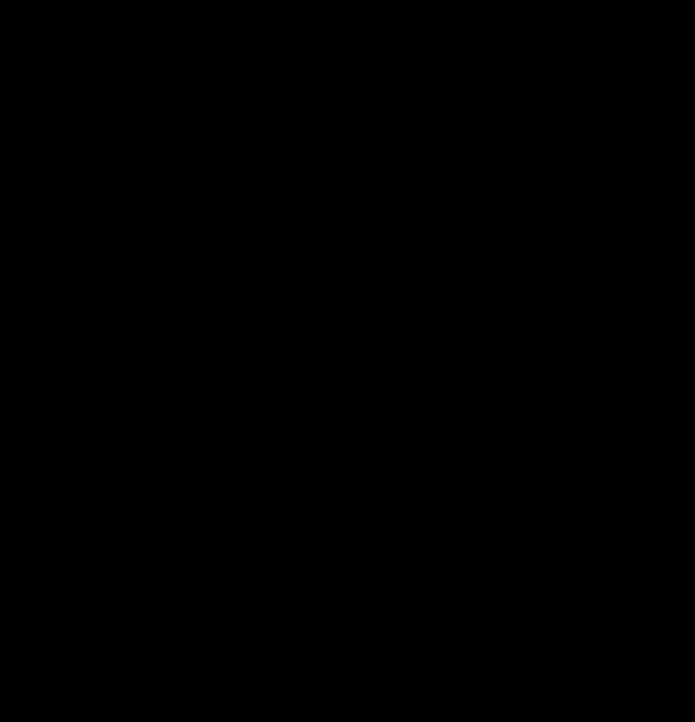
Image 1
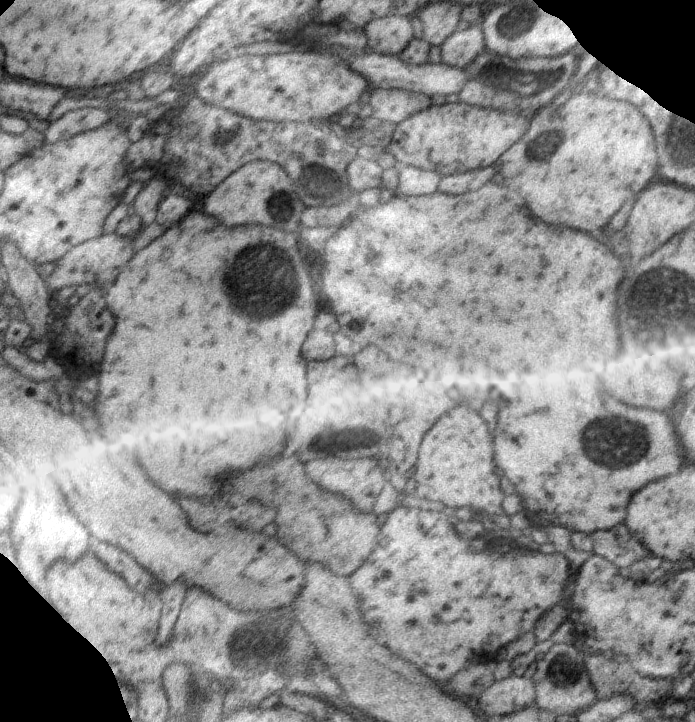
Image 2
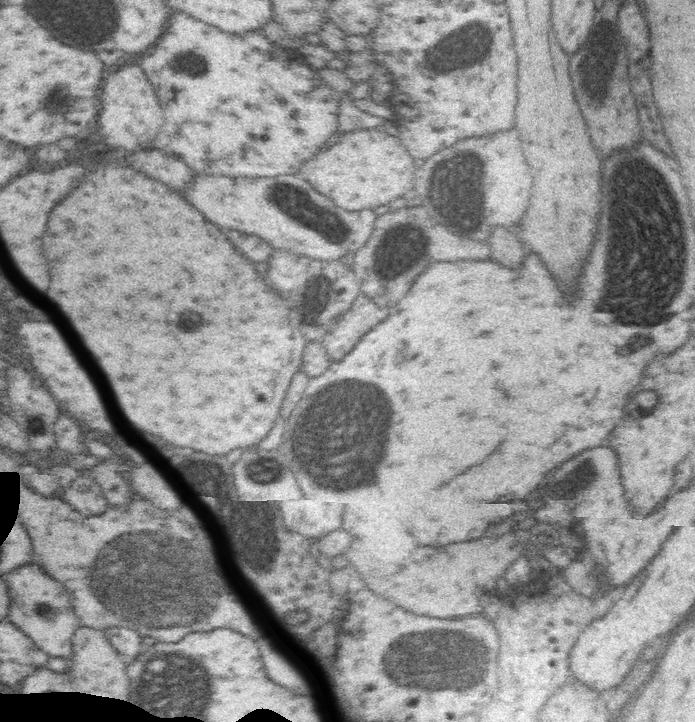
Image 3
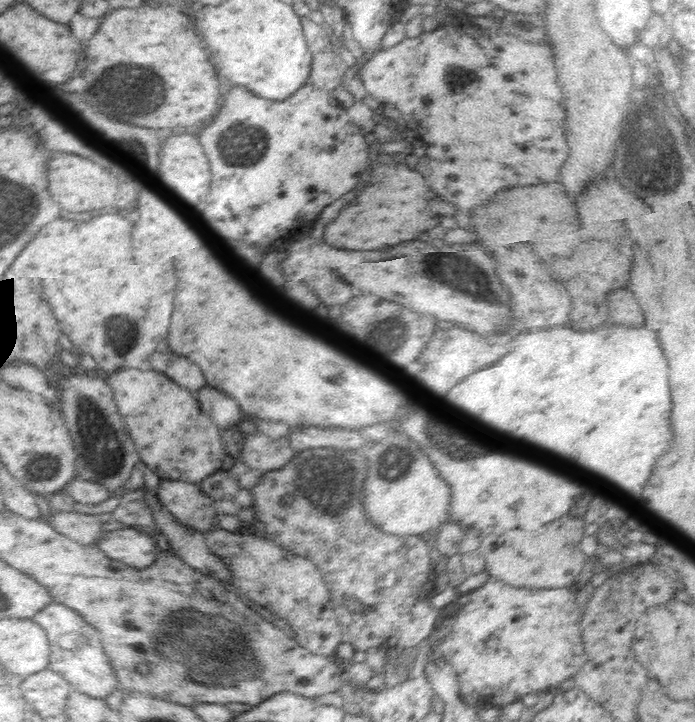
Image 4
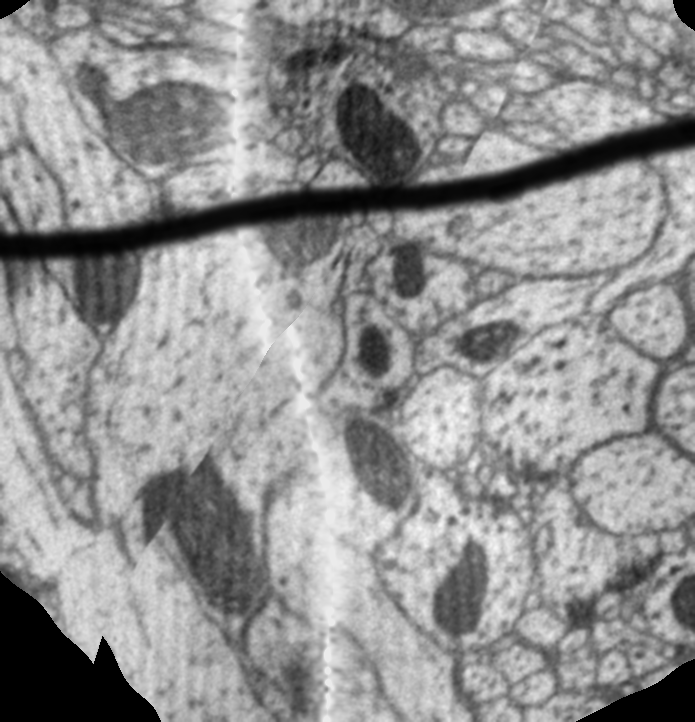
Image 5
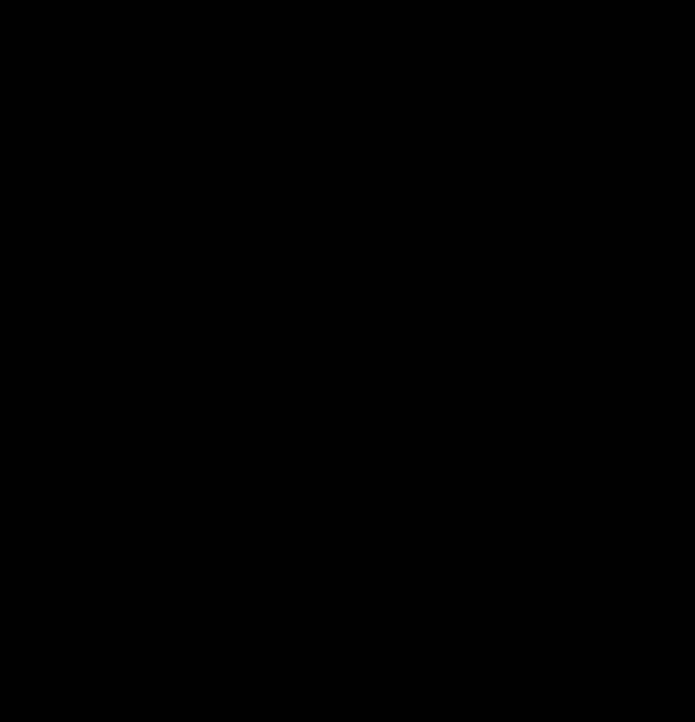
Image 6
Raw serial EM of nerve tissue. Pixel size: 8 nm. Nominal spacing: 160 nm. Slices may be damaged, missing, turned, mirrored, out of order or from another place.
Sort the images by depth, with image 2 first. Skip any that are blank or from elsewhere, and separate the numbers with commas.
2, 4, 3, 5

